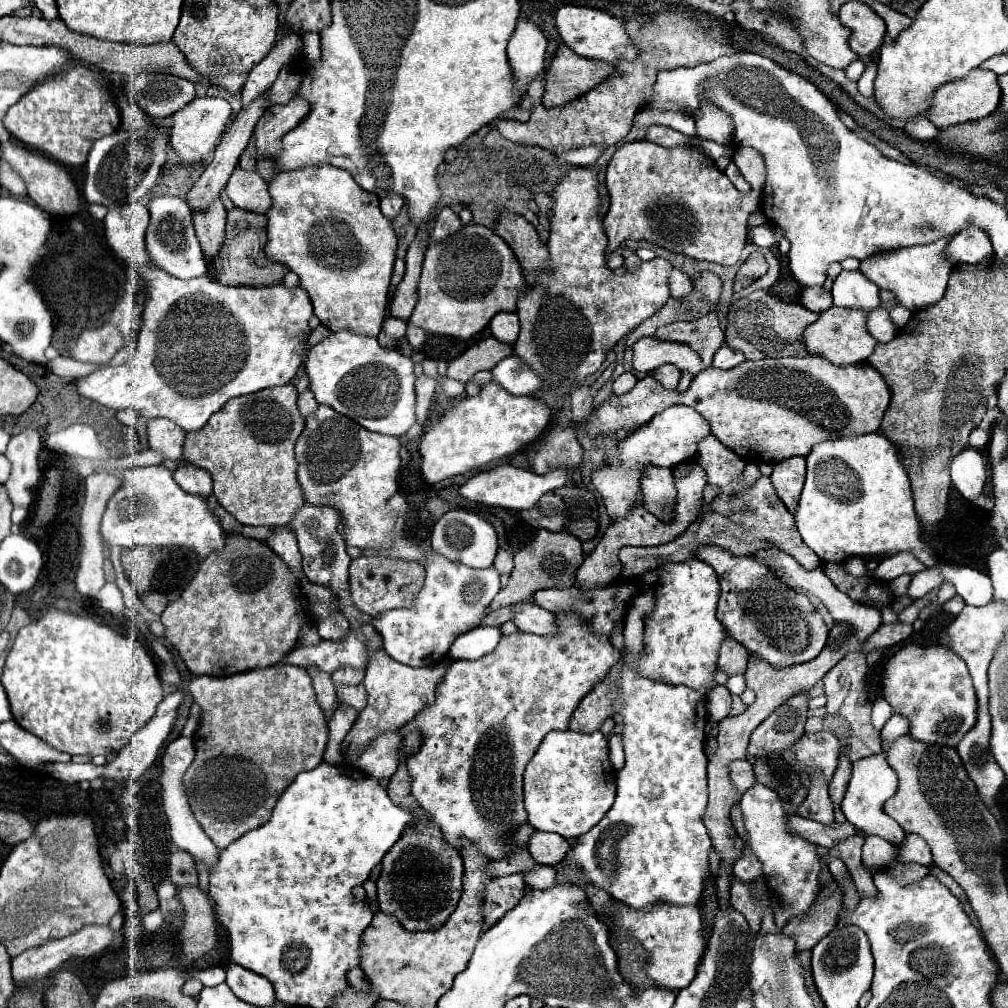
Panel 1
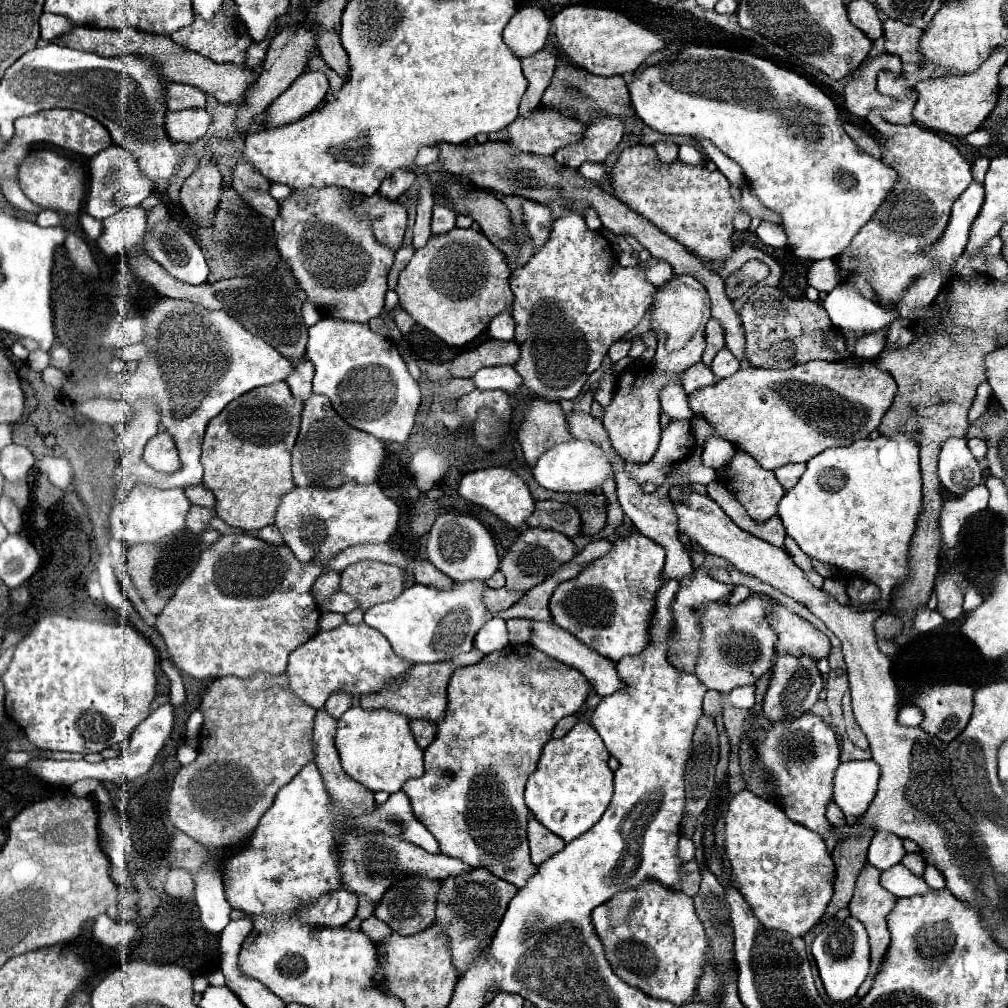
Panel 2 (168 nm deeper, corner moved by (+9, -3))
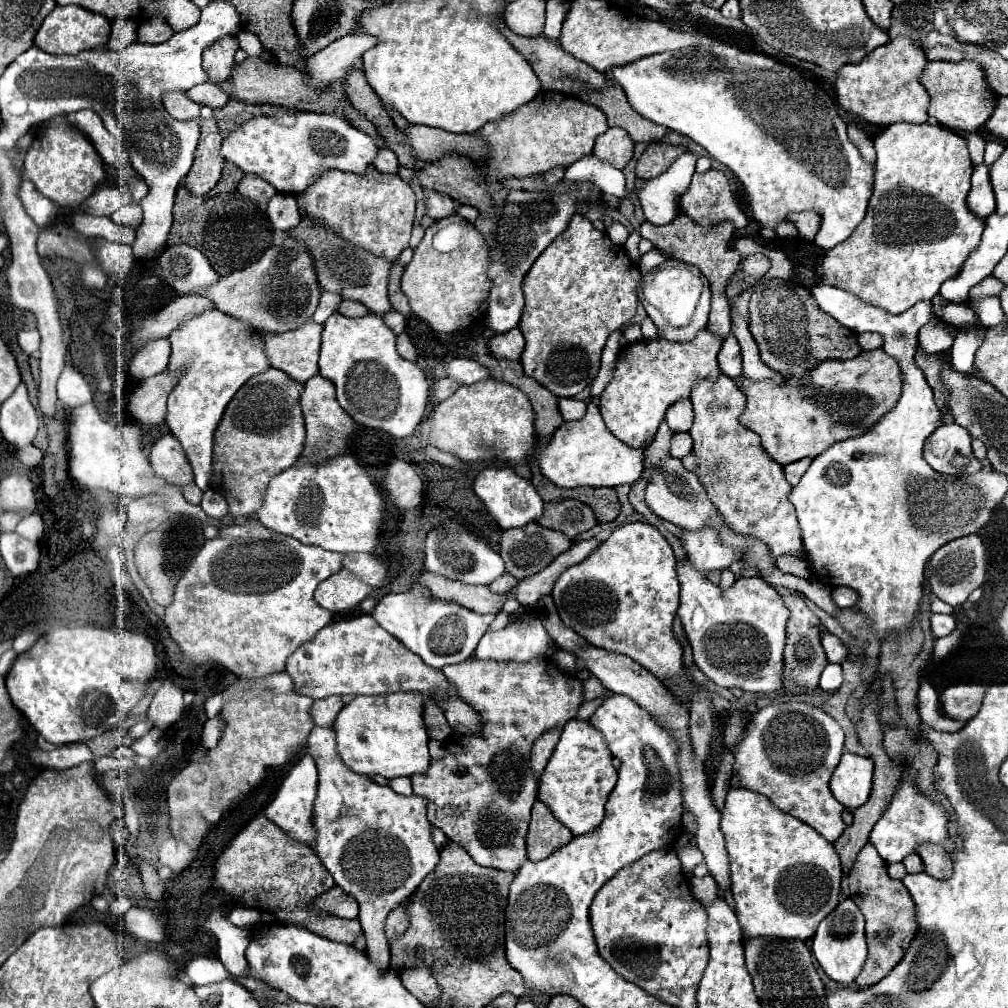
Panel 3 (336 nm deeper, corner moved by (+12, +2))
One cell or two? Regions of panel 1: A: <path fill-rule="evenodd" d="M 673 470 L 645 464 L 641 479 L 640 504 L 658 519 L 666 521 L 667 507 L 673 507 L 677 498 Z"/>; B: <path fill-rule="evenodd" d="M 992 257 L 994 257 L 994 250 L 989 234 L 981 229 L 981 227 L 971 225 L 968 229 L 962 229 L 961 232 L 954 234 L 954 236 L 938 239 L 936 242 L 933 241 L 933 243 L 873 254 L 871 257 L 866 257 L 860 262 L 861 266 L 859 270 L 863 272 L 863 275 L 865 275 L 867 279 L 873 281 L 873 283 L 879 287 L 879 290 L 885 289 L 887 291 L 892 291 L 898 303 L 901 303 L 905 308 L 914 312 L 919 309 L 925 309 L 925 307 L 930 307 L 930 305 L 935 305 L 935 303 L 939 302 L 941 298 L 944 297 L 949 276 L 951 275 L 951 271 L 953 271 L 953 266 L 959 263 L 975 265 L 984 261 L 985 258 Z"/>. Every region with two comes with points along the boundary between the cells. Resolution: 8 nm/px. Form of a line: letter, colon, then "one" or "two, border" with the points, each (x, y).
A: one
B: two, border (952, 236), (945, 248), (945, 254), (956, 263)

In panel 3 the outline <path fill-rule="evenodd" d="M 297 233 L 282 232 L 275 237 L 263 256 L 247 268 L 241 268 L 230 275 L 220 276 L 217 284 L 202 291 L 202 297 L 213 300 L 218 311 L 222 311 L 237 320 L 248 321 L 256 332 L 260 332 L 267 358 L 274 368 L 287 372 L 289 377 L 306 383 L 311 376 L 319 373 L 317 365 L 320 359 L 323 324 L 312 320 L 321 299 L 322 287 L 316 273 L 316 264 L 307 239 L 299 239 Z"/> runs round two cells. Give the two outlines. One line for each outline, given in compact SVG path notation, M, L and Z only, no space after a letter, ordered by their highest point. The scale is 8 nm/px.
M282 232L263 256L247 268L220 276L217 284L202 291L218 311L237 320L248 321L256 332L291 331L312 318L321 299L322 287L307 239L297 233Z
M309 318L306 323L302 323L291 331L280 333L262 331L260 334L271 365L287 372L289 377L304 384L308 379L311 379L311 376L319 373L317 363L320 359L322 332L323 324L315 323L312 318Z

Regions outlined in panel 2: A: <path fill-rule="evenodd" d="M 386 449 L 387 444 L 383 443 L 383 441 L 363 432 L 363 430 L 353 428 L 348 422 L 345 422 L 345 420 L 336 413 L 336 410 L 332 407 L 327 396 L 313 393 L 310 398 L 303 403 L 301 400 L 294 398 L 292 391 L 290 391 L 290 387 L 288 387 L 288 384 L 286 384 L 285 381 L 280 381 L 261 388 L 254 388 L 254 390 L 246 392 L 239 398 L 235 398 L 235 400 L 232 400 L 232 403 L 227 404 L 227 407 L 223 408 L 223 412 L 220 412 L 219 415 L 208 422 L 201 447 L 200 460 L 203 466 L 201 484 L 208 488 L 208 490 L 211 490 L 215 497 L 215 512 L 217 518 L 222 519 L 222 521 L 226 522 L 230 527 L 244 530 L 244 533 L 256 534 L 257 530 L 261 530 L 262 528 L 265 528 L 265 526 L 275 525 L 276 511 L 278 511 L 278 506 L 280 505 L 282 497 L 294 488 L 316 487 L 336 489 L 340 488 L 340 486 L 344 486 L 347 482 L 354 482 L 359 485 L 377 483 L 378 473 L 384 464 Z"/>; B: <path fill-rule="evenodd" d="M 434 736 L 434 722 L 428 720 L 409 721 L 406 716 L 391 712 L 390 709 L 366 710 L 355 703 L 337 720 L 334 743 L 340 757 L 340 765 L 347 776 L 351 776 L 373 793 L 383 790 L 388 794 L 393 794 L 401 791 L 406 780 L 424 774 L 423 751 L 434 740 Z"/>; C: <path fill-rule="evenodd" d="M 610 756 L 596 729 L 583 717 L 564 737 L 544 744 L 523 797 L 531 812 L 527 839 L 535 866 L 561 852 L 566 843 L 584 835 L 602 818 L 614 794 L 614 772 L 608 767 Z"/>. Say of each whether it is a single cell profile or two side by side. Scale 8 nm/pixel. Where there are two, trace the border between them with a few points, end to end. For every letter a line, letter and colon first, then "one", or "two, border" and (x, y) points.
A: two, border (303, 403), (298, 433), (290, 453), (290, 471), (296, 487)
B: two, border (409, 721), (408, 727), (413, 739), (423, 750)
C: two, border (531, 816), (549, 830), (566, 842)

